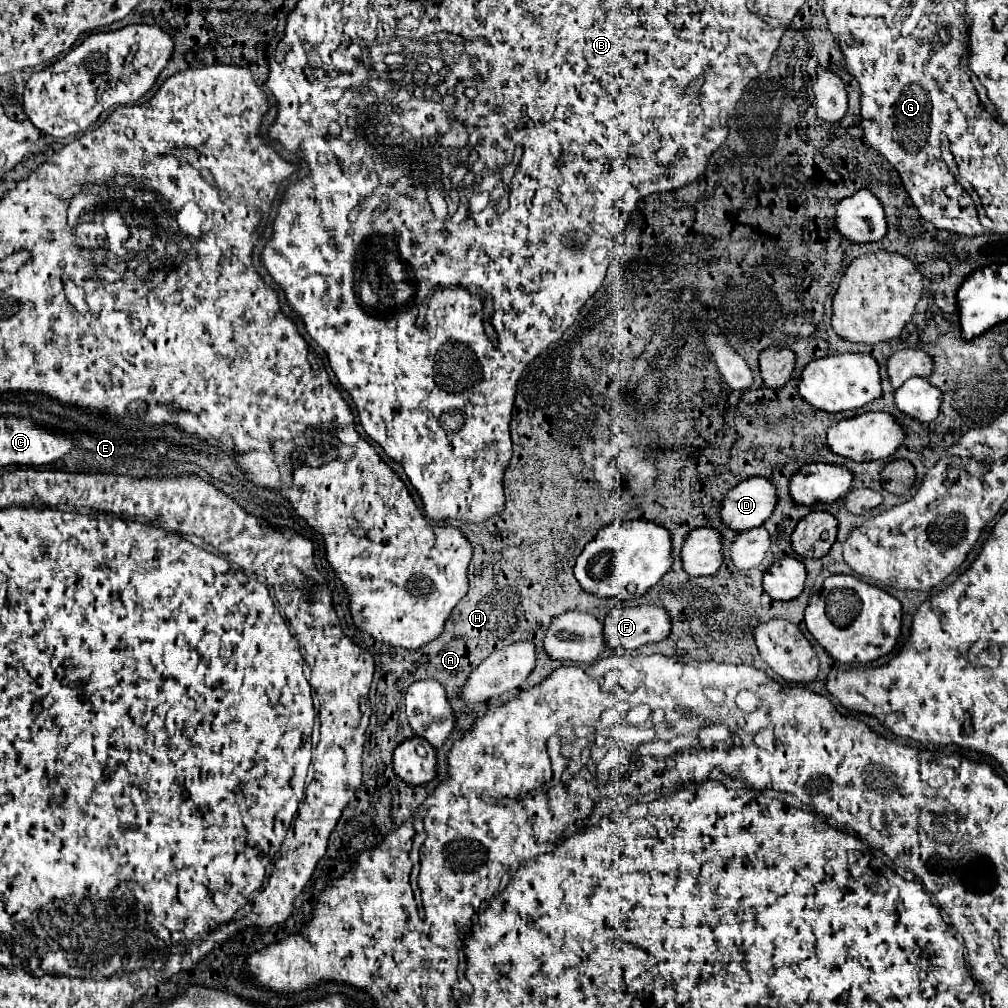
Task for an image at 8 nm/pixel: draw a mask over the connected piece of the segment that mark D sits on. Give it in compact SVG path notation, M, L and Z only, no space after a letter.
M751 477L723 495L721 523L733 531L761 527L777 503L775 487L763 477Z

